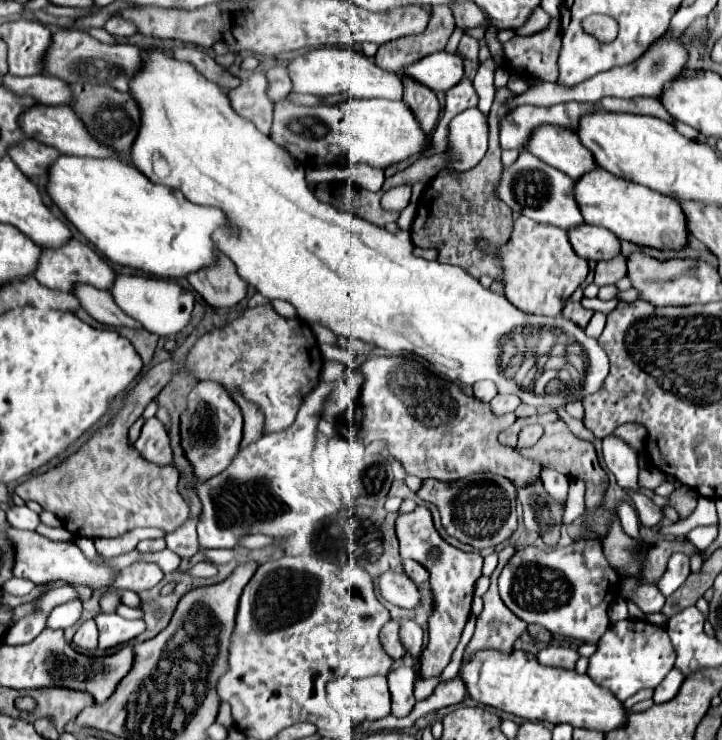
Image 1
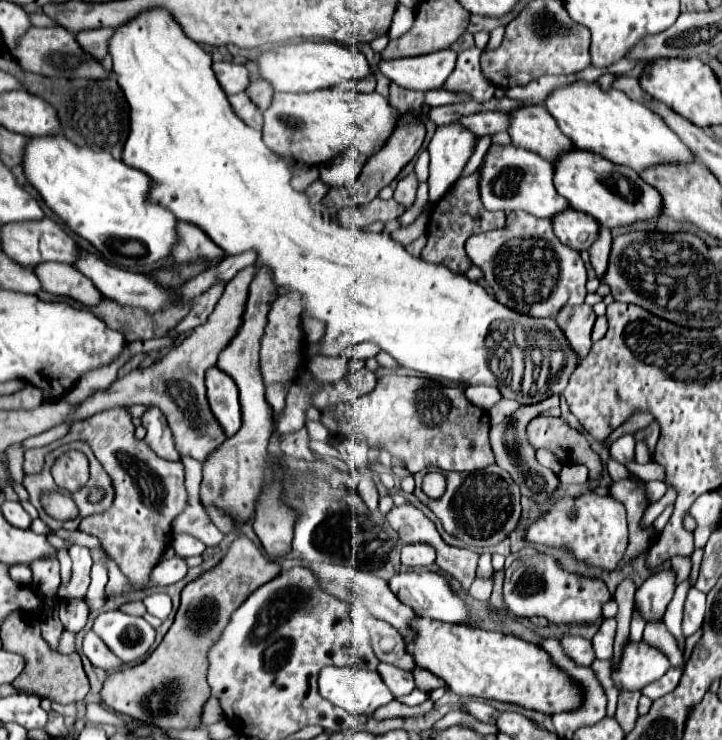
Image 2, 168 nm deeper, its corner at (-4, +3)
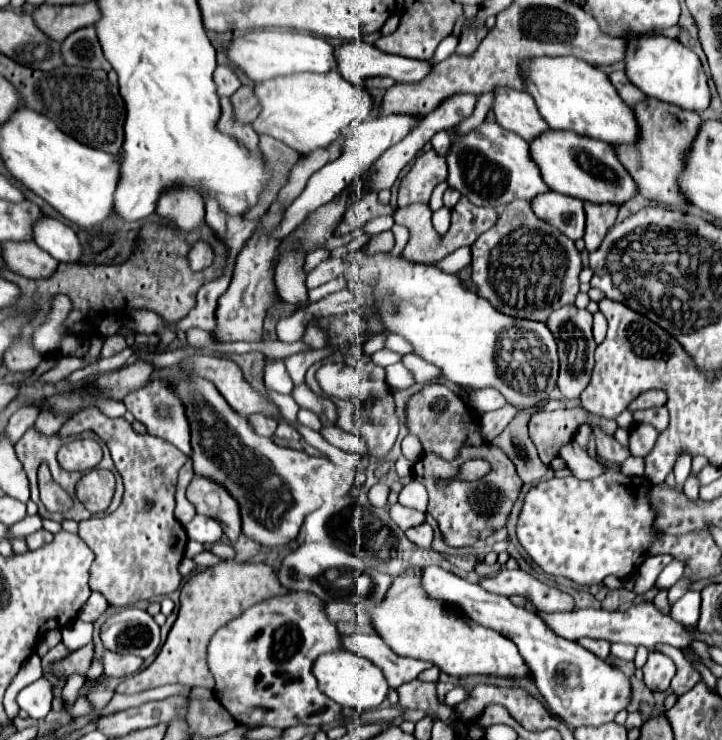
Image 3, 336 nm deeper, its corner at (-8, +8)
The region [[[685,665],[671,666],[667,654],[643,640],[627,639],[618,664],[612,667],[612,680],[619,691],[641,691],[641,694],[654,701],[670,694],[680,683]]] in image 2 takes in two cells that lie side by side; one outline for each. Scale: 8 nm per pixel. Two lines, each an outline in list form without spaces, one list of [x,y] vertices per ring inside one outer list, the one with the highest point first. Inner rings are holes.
[[[627,639],[618,664],[612,667],[612,680],[619,691],[641,691],[670,669],[667,654],[643,640]]]
[[[685,665],[671,666],[659,680],[651,682],[641,690],[641,694],[654,701],[670,694],[680,683]]]

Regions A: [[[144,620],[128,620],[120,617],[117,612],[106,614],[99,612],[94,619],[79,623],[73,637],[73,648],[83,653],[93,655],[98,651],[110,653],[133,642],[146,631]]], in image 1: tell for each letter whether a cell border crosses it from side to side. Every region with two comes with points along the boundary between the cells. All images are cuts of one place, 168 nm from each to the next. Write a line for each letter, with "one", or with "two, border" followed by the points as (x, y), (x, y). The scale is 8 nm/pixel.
A: two, border (93, 619), (98, 632), (99, 646)

